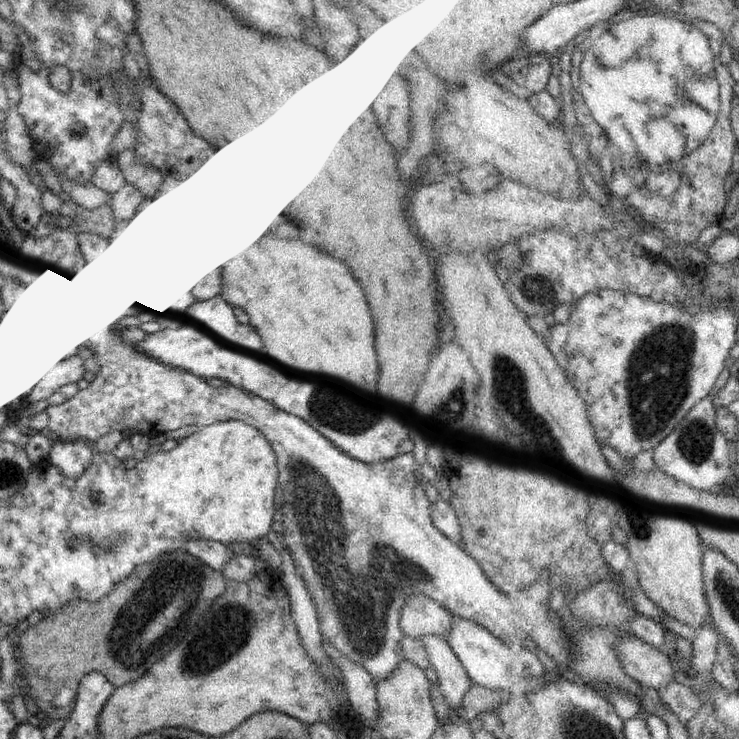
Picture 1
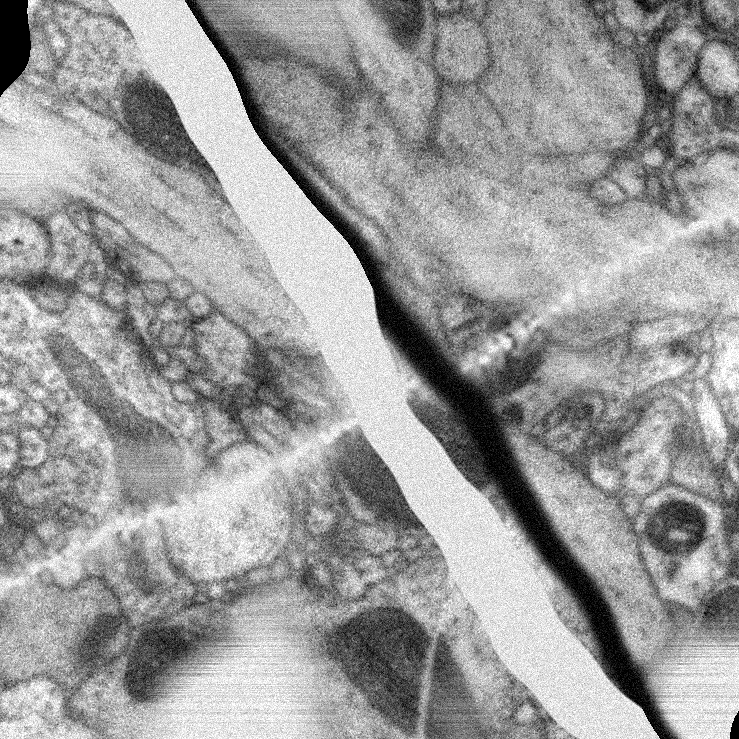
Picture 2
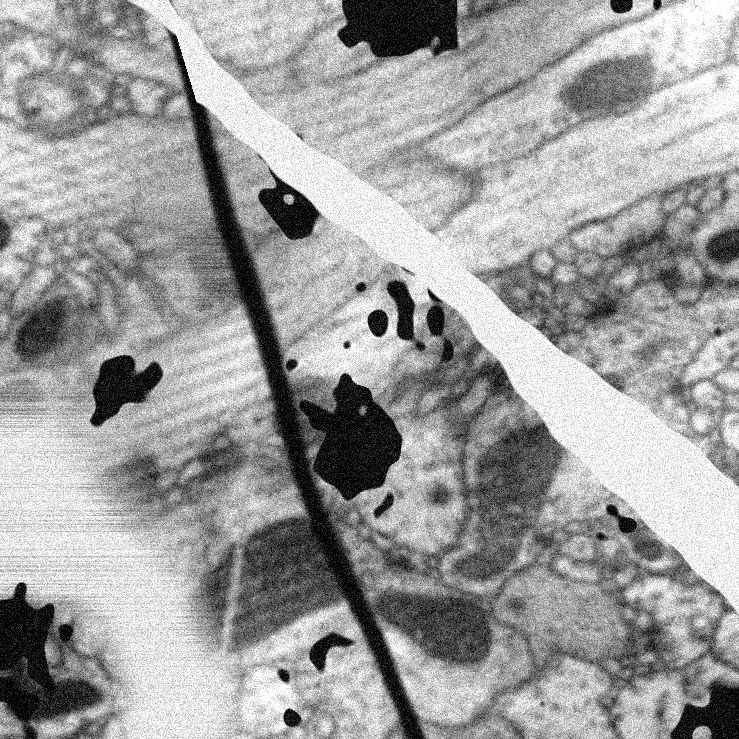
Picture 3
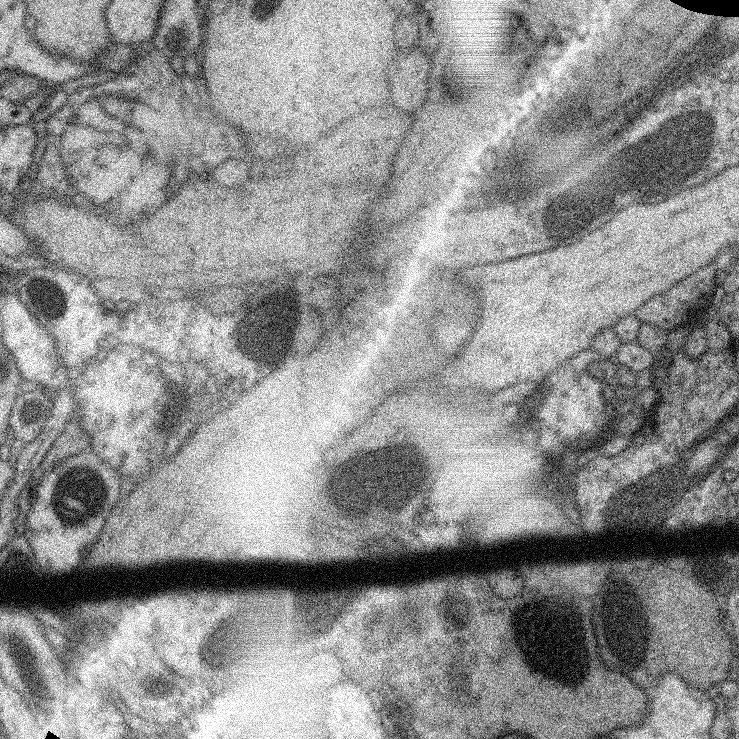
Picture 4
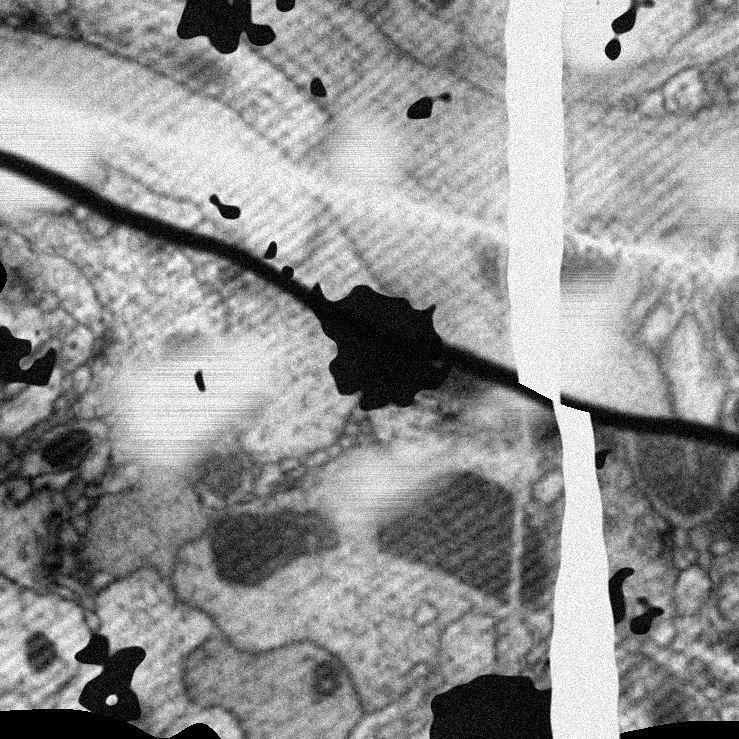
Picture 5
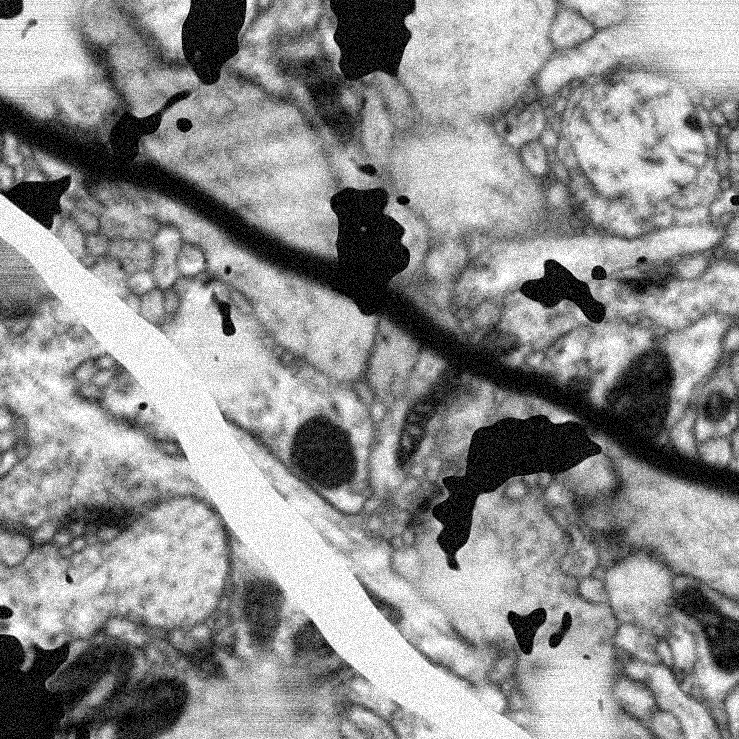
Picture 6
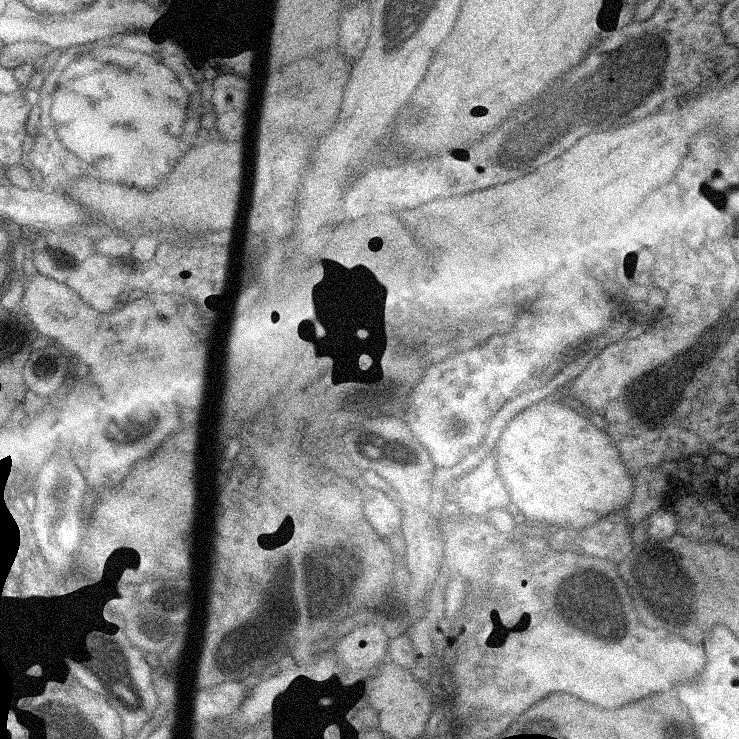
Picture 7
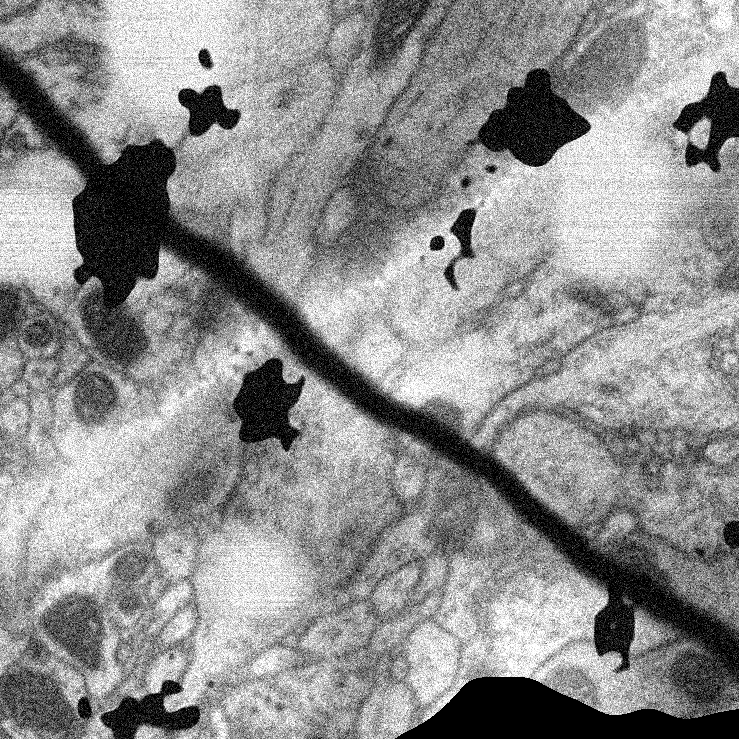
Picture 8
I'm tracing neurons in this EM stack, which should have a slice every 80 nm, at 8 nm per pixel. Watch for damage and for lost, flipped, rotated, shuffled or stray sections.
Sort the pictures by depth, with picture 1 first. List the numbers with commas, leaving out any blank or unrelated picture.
1, 6, 8, 7, 4, 2, 3, 5

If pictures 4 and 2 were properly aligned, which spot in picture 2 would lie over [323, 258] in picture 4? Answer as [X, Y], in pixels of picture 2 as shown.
[478, 272]

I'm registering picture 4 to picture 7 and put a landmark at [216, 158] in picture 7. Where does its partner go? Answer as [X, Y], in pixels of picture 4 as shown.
[209, 204]

